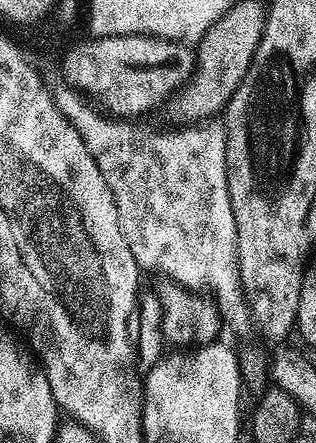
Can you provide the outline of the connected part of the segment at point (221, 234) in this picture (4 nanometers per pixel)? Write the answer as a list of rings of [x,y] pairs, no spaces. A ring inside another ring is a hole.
[[[58,83],[58,88],[52,89],[53,100],[59,106],[63,118],[79,130],[79,138],[83,138],[83,146],[87,146],[87,154],[95,158],[99,166],[99,174],[103,174],[103,182],[111,190],[115,198],[115,210],[119,214],[119,230],[123,230],[123,238],[127,238],[127,246],[131,246],[131,254],[135,254],[135,262],[138,268],[146,273],[161,271],[164,279],[174,280],[176,284],[182,284],[185,288],[190,288],[193,292],[202,294],[211,293],[217,309],[221,311],[221,319],[224,327],[233,332],[241,332],[246,327],[250,327],[251,321],[245,306],[245,295],[241,292],[241,279],[239,278],[239,266],[237,265],[237,223],[231,210],[231,198],[227,194],[227,138],[225,137],[225,125],[216,119],[206,120],[199,124],[187,124],[184,126],[168,126],[169,128],[152,128],[145,122],[134,122],[129,118],[118,118],[106,114],[98,105],[90,102],[82,96],[76,88],[70,88],[68,84]]]

